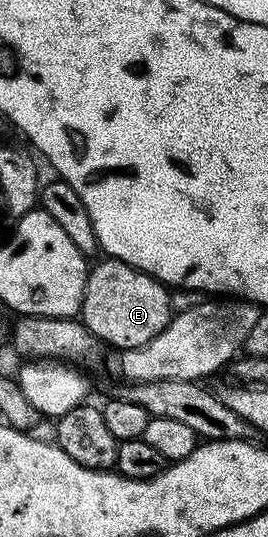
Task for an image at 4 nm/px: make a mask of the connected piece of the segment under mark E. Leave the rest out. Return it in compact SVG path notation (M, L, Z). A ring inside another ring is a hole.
M102 258L95 268L93 265L87 271L80 319L86 329L94 335L95 341L102 343L103 340L104 343L118 348L117 350L142 348L148 342L152 342L152 338L156 338L156 334L160 334L170 325L172 319L170 295L167 285L152 278L146 272L141 272L140 269L133 268L131 264L125 264L122 260Z

